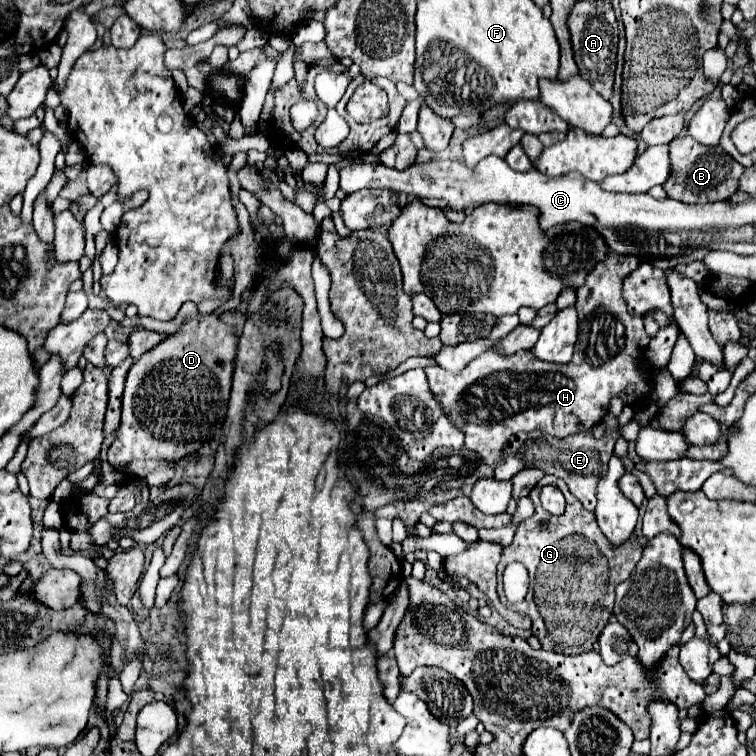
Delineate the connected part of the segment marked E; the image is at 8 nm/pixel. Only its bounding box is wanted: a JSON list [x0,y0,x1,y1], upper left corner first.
[495,414,619,510]

